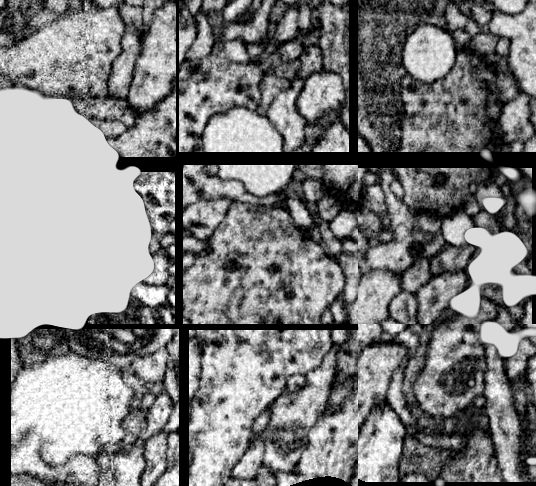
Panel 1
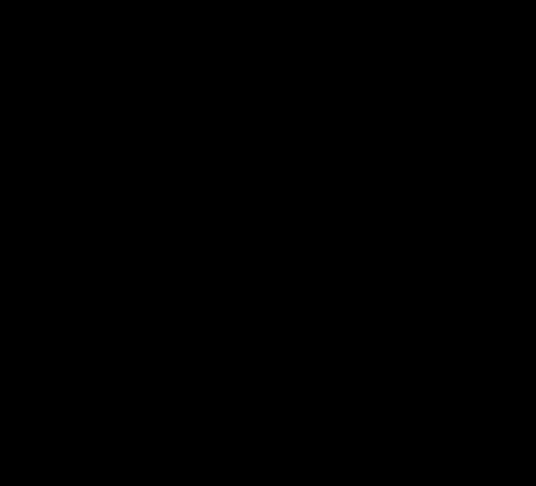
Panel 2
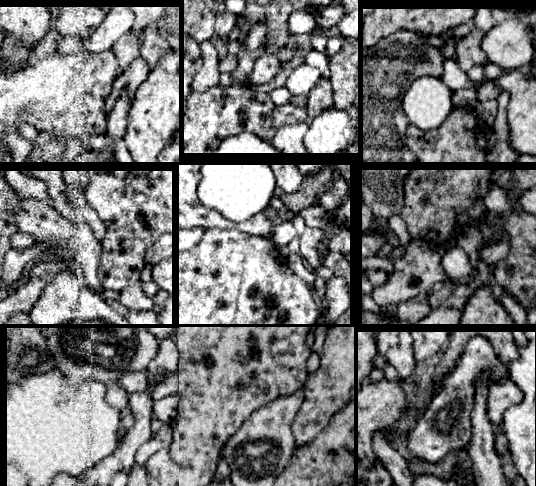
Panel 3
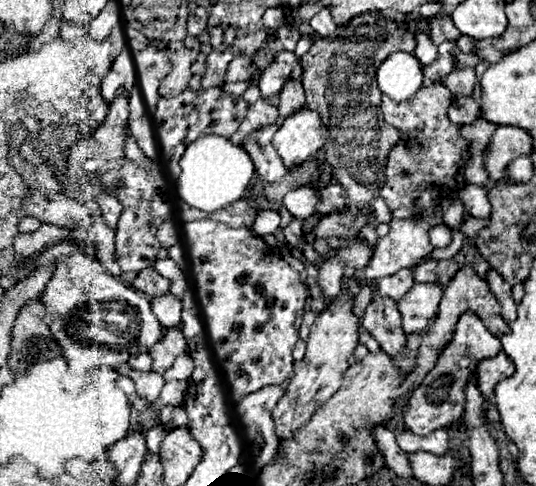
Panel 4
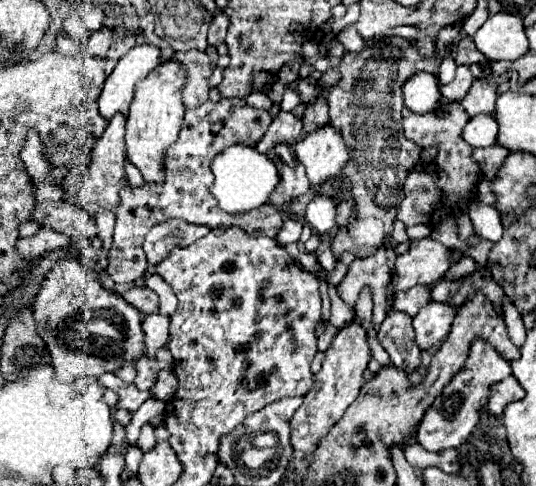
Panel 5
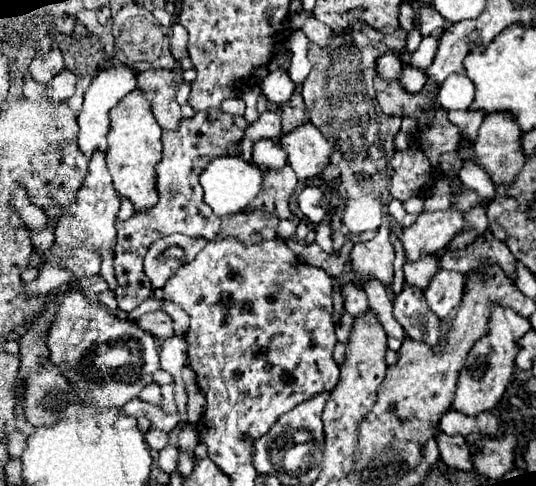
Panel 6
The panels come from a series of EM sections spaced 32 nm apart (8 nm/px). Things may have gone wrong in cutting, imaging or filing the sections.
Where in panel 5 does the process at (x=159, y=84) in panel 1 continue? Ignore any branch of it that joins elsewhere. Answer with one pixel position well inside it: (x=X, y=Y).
(x=156, y=117)

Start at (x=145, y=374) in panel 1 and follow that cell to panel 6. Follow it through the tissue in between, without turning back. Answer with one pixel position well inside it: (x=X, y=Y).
(x=152, y=394)

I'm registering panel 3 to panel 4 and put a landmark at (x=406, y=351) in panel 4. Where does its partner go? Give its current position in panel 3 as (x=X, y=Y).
(x=418, y=376)

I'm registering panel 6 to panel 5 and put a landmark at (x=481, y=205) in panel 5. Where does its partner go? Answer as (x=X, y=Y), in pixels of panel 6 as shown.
(x=470, y=166)

